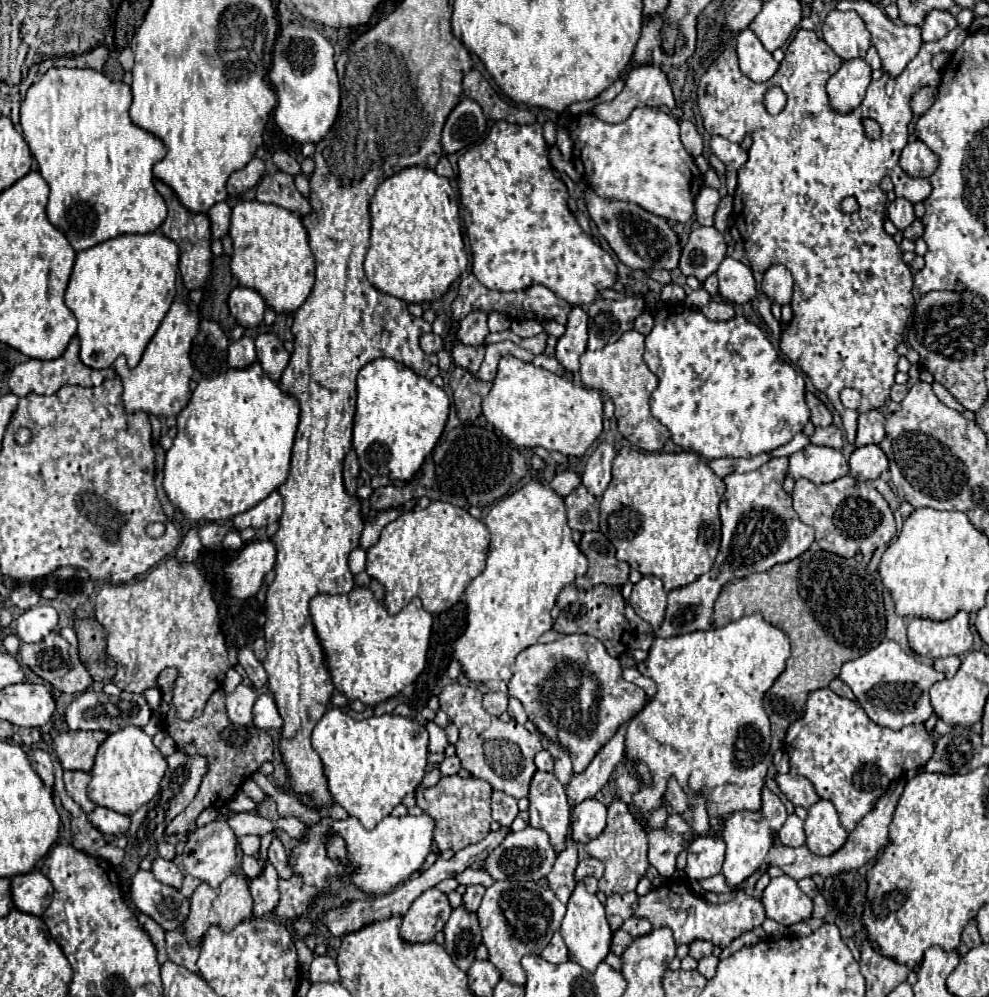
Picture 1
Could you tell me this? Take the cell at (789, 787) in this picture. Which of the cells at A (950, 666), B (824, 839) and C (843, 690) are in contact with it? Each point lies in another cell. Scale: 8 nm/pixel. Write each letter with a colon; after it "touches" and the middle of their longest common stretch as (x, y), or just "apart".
A: apart
B: touches (813, 803)
C: apart

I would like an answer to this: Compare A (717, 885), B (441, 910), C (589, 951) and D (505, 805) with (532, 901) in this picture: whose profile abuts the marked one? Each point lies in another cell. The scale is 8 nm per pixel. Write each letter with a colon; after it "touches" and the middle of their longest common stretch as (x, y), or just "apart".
A: apart
B: apart
C: touches (562, 917)
D: apart

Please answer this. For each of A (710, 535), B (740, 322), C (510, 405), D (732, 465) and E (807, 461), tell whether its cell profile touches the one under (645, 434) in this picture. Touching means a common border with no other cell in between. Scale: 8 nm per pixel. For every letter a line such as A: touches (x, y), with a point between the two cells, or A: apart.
A: touches (642, 449)
B: touches (653, 390)
C: touches (593, 388)
D: apart
E: apart

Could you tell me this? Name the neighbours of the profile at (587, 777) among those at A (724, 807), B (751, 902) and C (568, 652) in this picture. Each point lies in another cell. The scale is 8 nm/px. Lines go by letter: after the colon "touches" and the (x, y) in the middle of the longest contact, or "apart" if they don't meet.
A: touches (625, 740)
B: apart
C: touches (598, 750)

